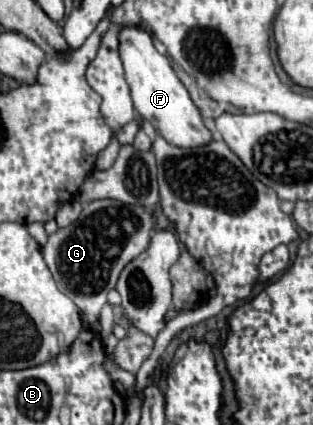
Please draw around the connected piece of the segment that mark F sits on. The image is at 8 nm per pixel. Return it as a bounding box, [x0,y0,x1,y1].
[119,26,213,146]

